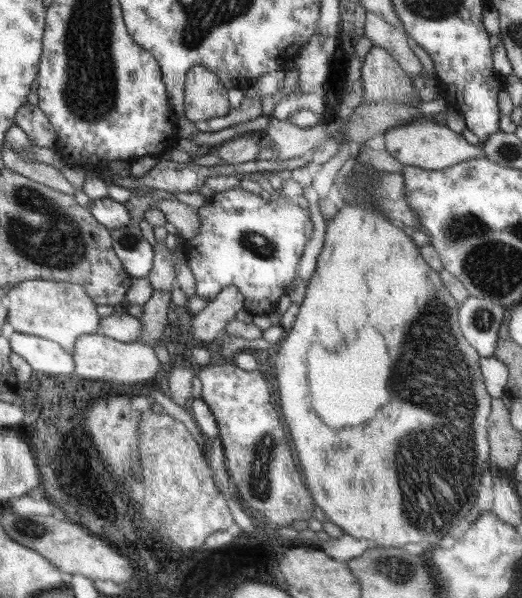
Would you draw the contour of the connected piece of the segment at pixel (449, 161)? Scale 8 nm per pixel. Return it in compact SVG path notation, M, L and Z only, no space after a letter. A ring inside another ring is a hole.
M432 116L428 119L420 117L412 123L400 124L385 131L385 147L387 152L395 157L403 165L421 167L428 171L440 171L452 167L467 159L482 158L485 154L484 148L470 145L462 139L460 133L456 133L446 124L440 124Z

